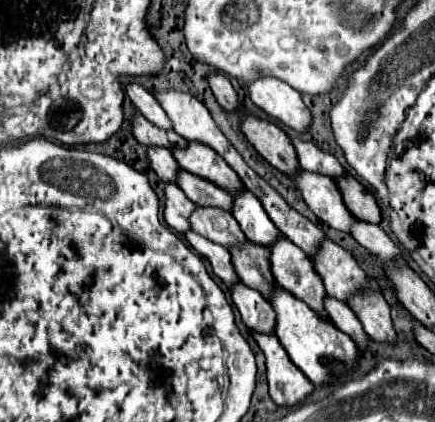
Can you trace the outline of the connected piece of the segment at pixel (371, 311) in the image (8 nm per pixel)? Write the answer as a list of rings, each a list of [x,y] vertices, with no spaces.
[[[369,278],[369,284],[373,290],[357,292],[351,298],[351,310],[357,314],[371,340],[381,344],[395,344],[397,332],[389,316],[389,304],[377,290],[377,282],[373,278]]]

